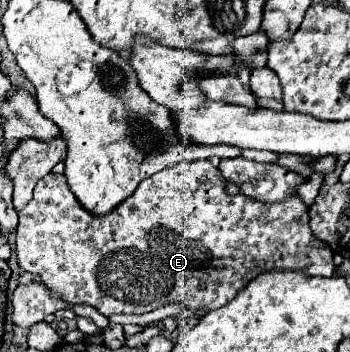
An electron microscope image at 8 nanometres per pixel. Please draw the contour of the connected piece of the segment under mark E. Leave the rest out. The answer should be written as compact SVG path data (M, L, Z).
M194 160L194 162L182 162L176 164L172 168L164 168L156 174L152 174L150 178L142 180L140 186L136 188L136 192L124 200L116 210L112 210L106 216L92 216L90 212L86 212L80 202L76 200L76 196L70 192L68 184L66 184L66 176L62 174L48 174L46 178L38 180L36 188L34 188L34 198L18 212L18 228L16 228L16 254L18 254L18 264L22 270L26 272L38 272L38 276L42 278L42 282L46 284L46 288L50 288L54 298L60 298L68 304L88 304L92 308L96 308L100 314L104 316L112 316L112 314L144 314L144 312L152 312L156 308L162 308L164 304L170 302L180 302L190 310L216 310L220 306L224 306L226 302L230 302L238 290L242 290L250 280L254 280L258 274L262 272L270 272L276 270L280 264L280 270L296 270L296 272L304 272L308 276L334 276L334 262L332 262L332 248L318 240L310 226L308 226L308 206L302 202L302 198L298 196L298 192L294 192L290 198L286 198L284 202L274 202L274 204L264 204L258 202L246 194L236 194L230 196L226 192L226 180L220 174L220 170L216 166L212 166L208 160Z

